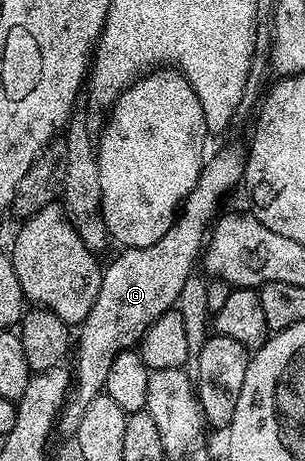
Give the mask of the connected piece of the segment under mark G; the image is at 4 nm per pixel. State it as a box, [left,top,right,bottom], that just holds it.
[59,146,246,435]

